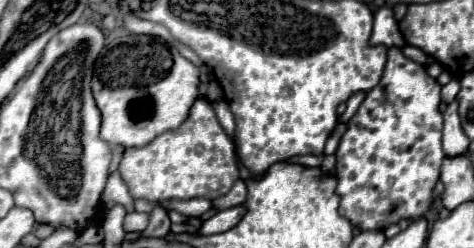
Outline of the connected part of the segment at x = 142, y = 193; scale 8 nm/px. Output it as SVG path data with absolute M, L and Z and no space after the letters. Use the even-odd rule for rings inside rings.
M197 98L189 110L187 120L179 128L159 134L147 146L125 148L119 164L119 174L135 200L215 200L231 190L231 186L239 178L239 168L235 162L233 142L221 128L211 104L205 98Z

